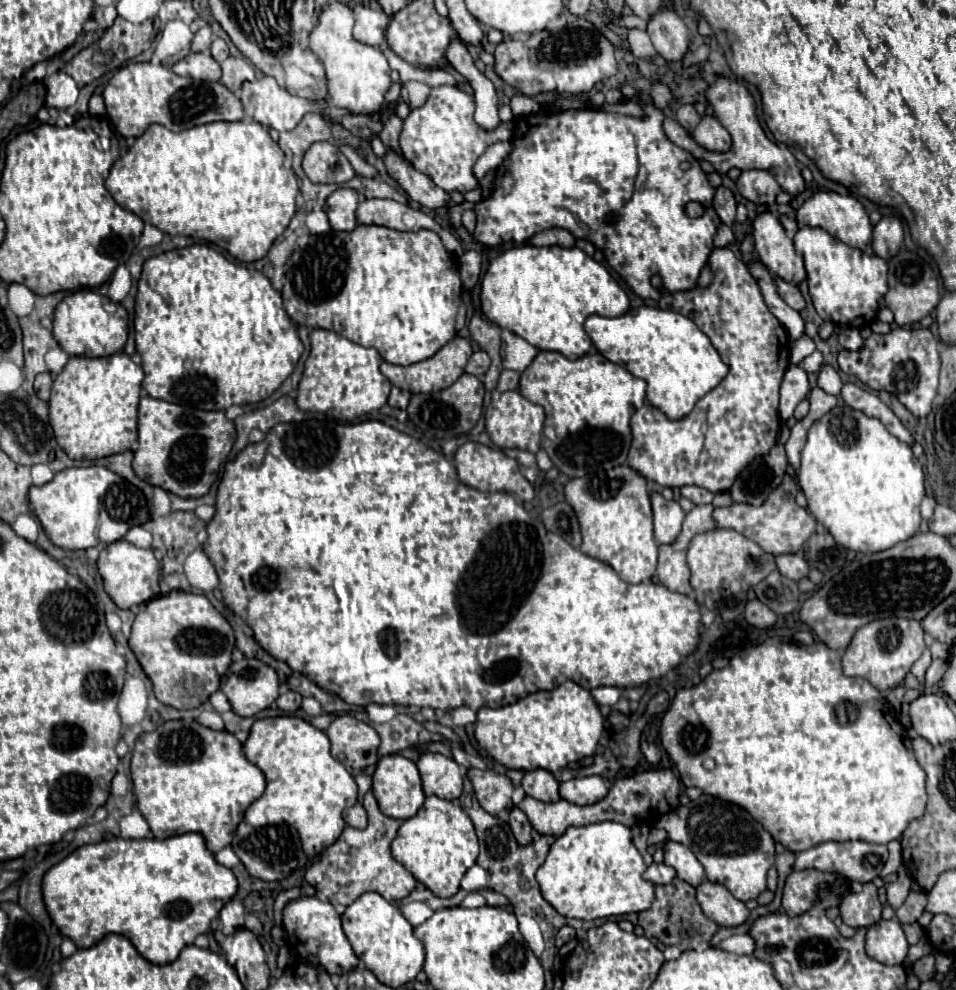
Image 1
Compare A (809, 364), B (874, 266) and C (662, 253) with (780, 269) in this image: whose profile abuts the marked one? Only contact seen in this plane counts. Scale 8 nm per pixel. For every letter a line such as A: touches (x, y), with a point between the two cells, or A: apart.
A: apart
B: touches (801, 255)
C: apart

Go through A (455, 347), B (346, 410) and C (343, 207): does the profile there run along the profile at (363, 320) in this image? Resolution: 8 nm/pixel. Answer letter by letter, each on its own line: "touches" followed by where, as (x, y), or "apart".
A: touches (422, 359)
B: touches (351, 340)
C: touches (344, 230)

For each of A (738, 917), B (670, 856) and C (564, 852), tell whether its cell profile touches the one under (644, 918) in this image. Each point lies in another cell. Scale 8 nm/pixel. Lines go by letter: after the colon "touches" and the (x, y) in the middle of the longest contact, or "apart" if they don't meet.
A: touches (703, 910)
B: touches (686, 881)
C: touches (651, 902)

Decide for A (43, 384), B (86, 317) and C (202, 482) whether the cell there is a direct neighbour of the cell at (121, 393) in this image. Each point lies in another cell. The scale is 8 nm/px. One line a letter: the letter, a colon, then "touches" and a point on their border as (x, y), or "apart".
A: touches (50, 389)
B: touches (96, 356)
C: touches (137, 423)

